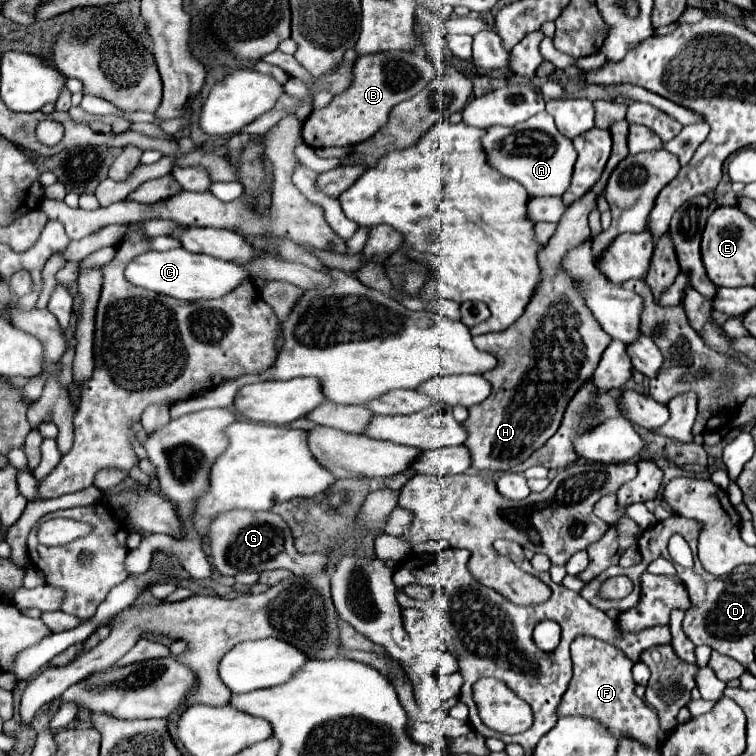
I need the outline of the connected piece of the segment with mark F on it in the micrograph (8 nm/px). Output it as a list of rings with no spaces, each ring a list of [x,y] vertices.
[[[578,636],[572,646],[572,662],[574,662],[574,676],[566,694],[558,704],[558,718],[564,716],[584,716],[600,722],[608,732],[620,740],[622,736],[640,742],[644,748],[658,748],[664,742],[664,732],[660,728],[658,714],[646,706],[642,698],[634,694],[636,682],[632,682],[632,660],[614,644]]]

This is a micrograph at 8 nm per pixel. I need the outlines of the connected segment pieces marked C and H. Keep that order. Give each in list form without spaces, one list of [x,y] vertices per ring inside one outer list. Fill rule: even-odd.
[[[184,248],[168,250],[168,252],[146,252],[138,258],[134,258],[126,268],[126,278],[142,288],[150,288],[158,294],[174,296],[180,300],[210,300],[210,298],[222,298],[234,288],[238,288],[242,282],[250,282],[252,276],[244,266],[230,264],[206,254],[194,254]]]
[[[626,120],[614,124],[610,134],[614,146],[606,164],[606,172],[590,188],[590,192],[568,206],[562,220],[558,222],[556,234],[540,252],[542,284],[534,294],[534,300],[530,300],[526,306],[524,316],[502,332],[474,336],[474,344],[478,348],[494,352],[498,360],[502,360],[498,368],[484,374],[484,378],[490,380],[494,394],[472,406],[470,416],[464,422],[468,430],[466,446],[472,452],[472,466],[476,470],[508,470],[514,464],[528,460],[538,448],[542,448],[542,444],[546,444],[546,440],[558,430],[570,396],[574,396],[576,388],[580,388],[580,384],[584,384],[594,374],[602,352],[612,340],[582,302],[578,284],[562,268],[562,258],[572,248],[588,240],[588,214],[596,208],[596,198],[604,192],[610,172],[628,156]]]

